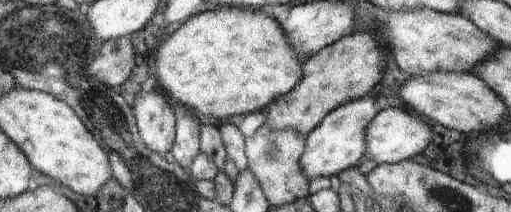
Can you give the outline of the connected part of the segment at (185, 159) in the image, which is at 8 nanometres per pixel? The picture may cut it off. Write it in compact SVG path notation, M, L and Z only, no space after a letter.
M176 105L178 113L178 126L176 127L176 142L172 151L172 156L176 158L183 169L190 166L192 159L200 152L200 135L198 120L190 109L184 105Z

